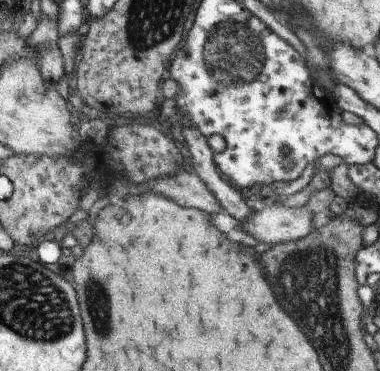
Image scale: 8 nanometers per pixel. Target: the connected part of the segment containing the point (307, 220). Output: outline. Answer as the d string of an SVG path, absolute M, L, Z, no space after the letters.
M280 203L257 209L253 216L243 223L245 229L261 242L296 242L316 230L312 218L314 213L306 206L288 207Z

